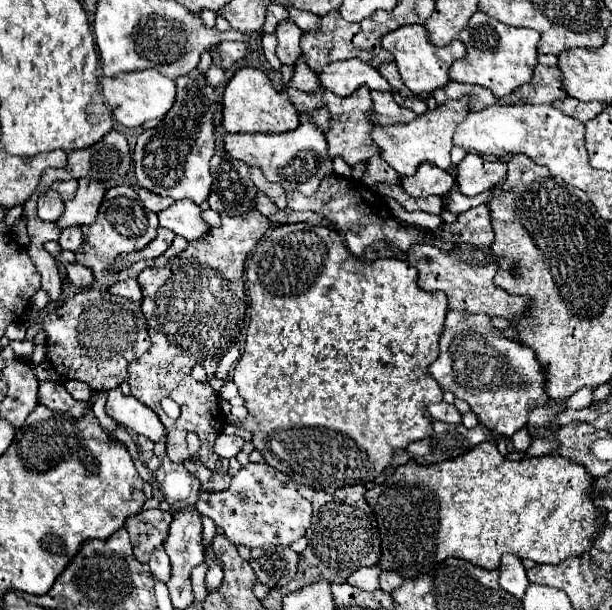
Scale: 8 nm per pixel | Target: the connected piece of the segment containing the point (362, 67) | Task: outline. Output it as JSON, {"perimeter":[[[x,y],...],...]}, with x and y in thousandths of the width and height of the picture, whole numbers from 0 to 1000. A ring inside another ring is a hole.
{"perimeter":[[[585,95],[539,102],[523,118],[523,131],[533,148],[542,148],[552,157],[572,157],[585,141],[601,141],[605,148],[641,151],[641,141],[631,134],[631,128],[611,108]]]}

